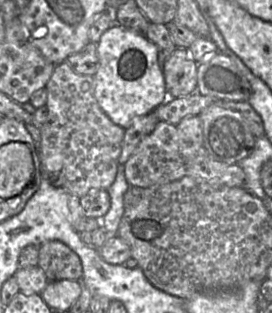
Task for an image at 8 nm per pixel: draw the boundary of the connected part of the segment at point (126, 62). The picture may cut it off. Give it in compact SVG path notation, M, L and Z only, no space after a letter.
M114 25L101 36L97 52L100 67L94 75L95 96L116 125L128 130L137 118L154 112L169 99L158 48L145 36Z

